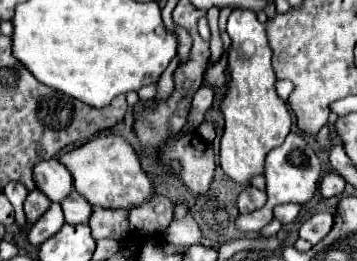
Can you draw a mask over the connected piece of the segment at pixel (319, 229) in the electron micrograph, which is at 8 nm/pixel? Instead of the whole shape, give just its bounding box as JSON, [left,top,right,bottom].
[298,212,334,244]

